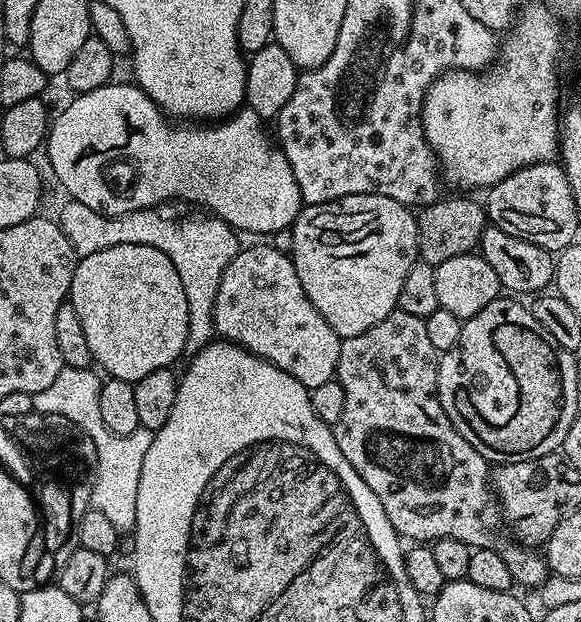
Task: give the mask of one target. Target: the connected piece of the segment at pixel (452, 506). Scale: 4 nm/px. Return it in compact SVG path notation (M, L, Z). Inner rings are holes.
M398 309L389 317L385 317L385 321L377 321L377 325L373 325L373 329L365 329L365 333L357 333L357 337L342 340L341 353L339 354L335 374L341 389L345 389L345 410L341 412L341 421L333 424L337 449L341 449L341 453L345 453L345 461L349 461L349 465L353 465L353 469L357 469L361 481L365 481L365 485L369 485L369 489L373 489L373 493L377 493L377 501L381 501L381 509L385 509L385 517L389 517L393 529L404 540L456 539L457 541L465 541L473 549L490 547L505 561L505 565L509 565L509 573L518 586L520 583L523 587L538 589L547 580L549 574L546 558L539 556L538 559L531 552L534 550L530 546L520 545L515 541L506 543L505 540L499 539L497 532L491 531L498 523L501 523L501 508L489 482L489 464L486 459L481 457L481 453L477 453L477 449L473 449L473 445L469 445L469 441L465 441L465 437L461 437L461 433L457 433L457 429L453 429L453 425L441 405L439 400L440 358L440 352L435 351L433 345L429 345L429 336L425 330L425 319L413 317L413 313L405 313Z

